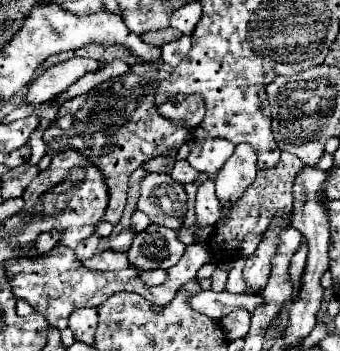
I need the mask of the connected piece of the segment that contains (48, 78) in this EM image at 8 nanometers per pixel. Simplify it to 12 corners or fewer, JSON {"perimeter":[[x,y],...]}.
{"perimeter":[[91,58],[61,62],[29,84],[27,102],[41,104],[81,76],[99,70]]}

